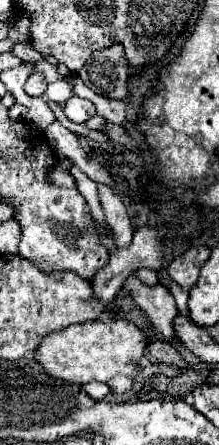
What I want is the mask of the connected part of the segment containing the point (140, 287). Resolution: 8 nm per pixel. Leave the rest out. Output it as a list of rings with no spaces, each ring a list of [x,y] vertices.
[[[136,273],[128,275],[128,279],[124,281],[124,289],[132,295],[138,307],[148,315],[152,325],[164,335],[164,339],[174,339],[172,321],[174,321],[174,315],[178,315],[178,309],[168,289],[160,283],[146,285],[136,277]]]

